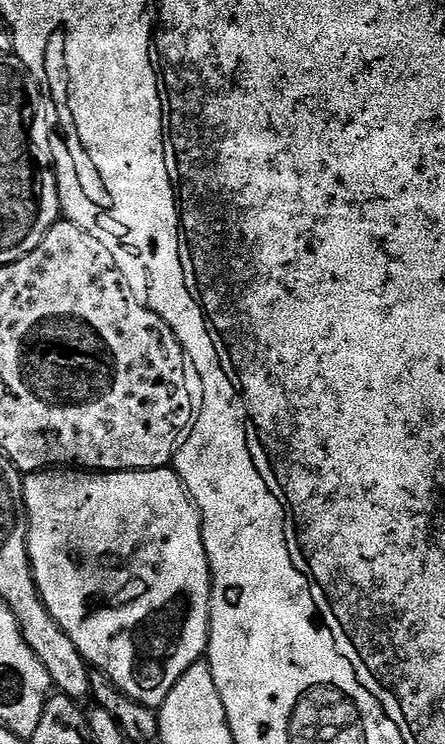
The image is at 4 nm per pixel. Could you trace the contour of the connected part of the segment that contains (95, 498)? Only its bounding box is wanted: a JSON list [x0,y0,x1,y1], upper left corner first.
[23,467,212,710]

